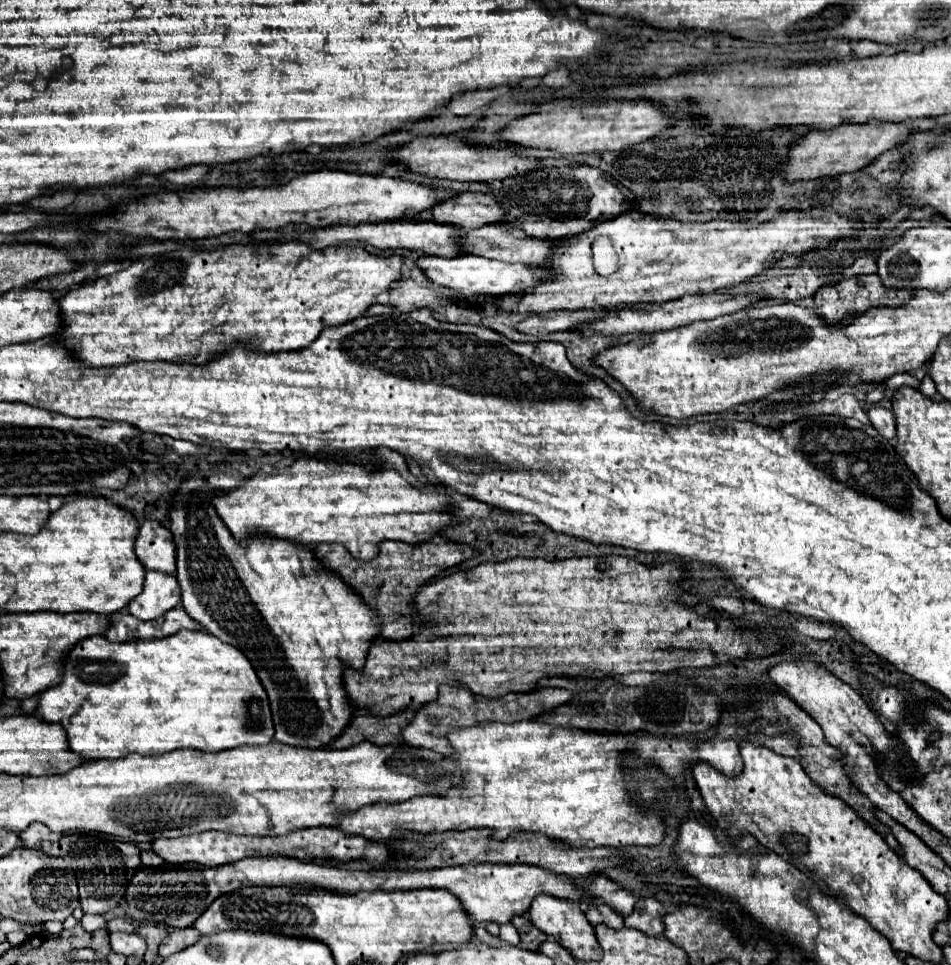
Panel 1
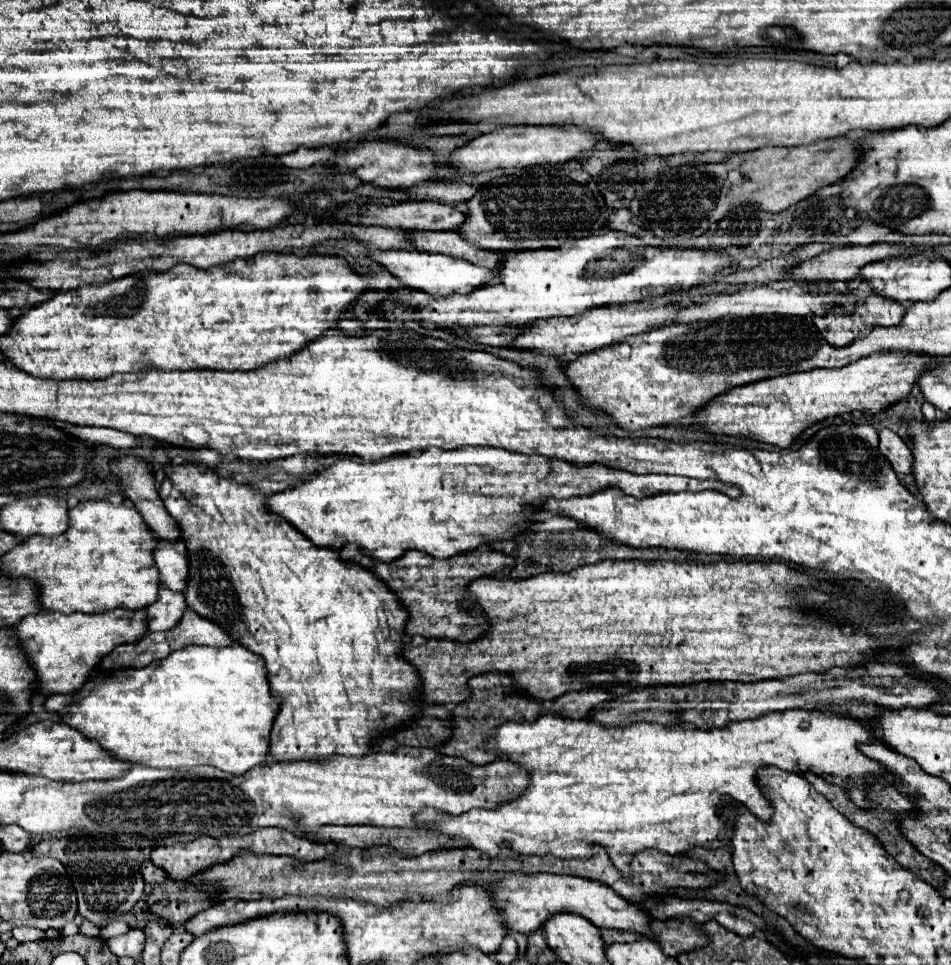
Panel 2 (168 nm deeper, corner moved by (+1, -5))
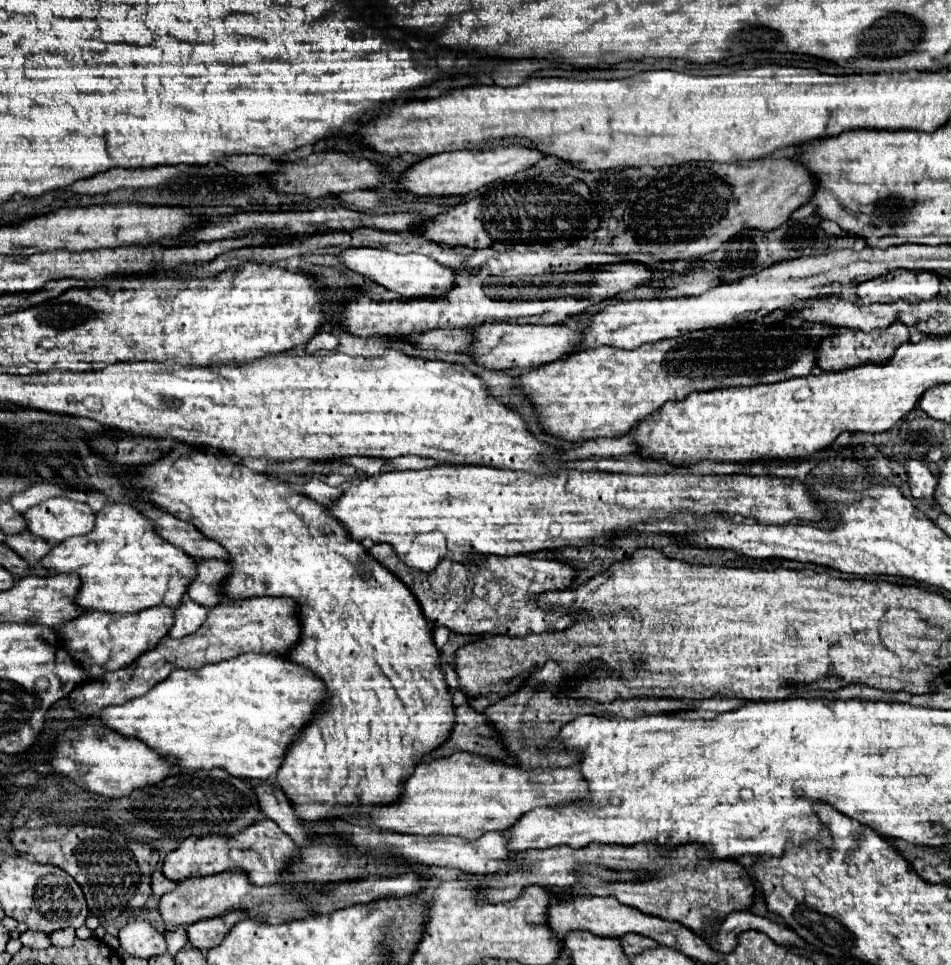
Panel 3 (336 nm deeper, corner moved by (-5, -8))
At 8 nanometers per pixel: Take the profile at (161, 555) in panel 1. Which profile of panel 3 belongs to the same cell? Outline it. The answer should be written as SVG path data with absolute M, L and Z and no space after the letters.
M198 561L198 577L188 587L188 597L204 607L214 607L222 601L222 583L230 575L232 567L226 561Z

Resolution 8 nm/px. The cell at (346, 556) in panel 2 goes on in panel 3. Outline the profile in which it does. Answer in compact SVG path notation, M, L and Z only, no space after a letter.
M374 545L370 555L380 561L388 571L398 575L418 599L424 617L434 627L448 627L456 633L466 635L510 635L524 637L528 633L546 633L552 631L552 621L556 619L532 619L528 611L530 597L538 597L544 591L564 591L572 587L576 571L568 563L552 559L534 559L534 557L490 557L476 563L452 563L442 561L438 569L424 573L410 569L398 561L398 555L390 545Z

